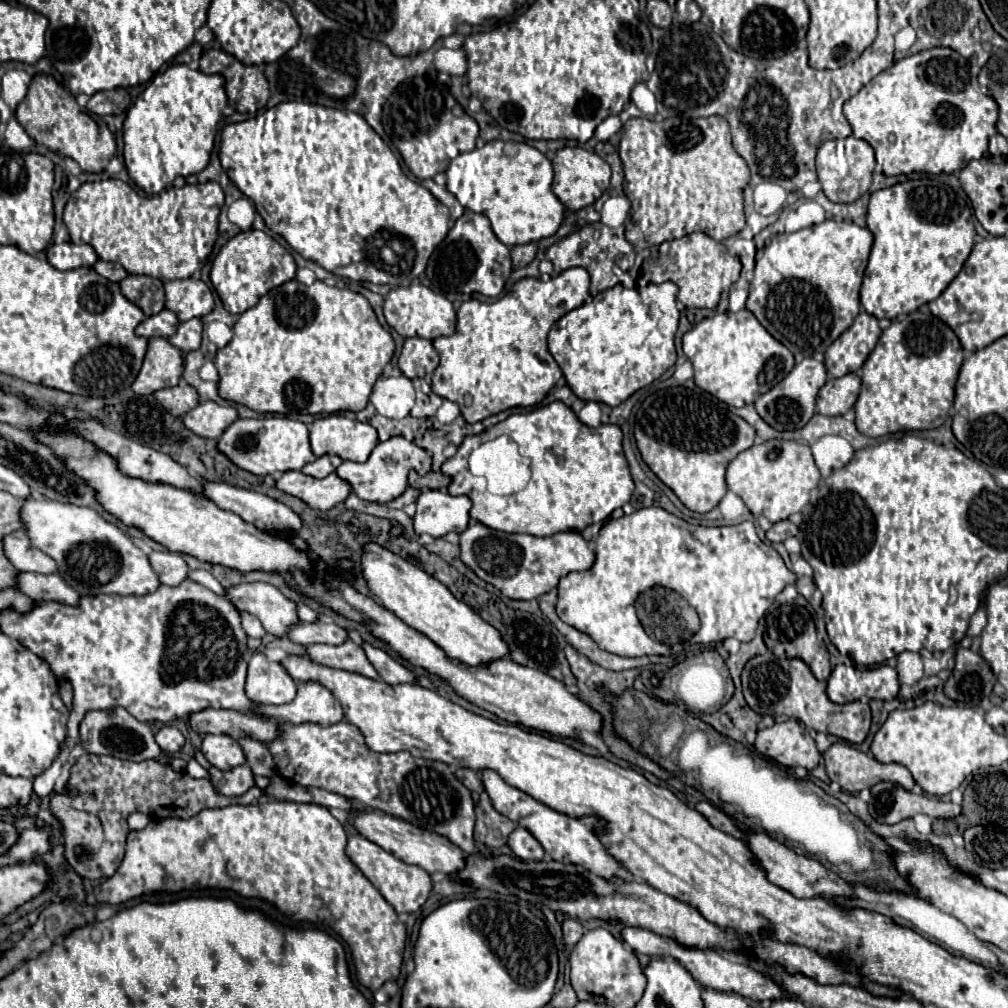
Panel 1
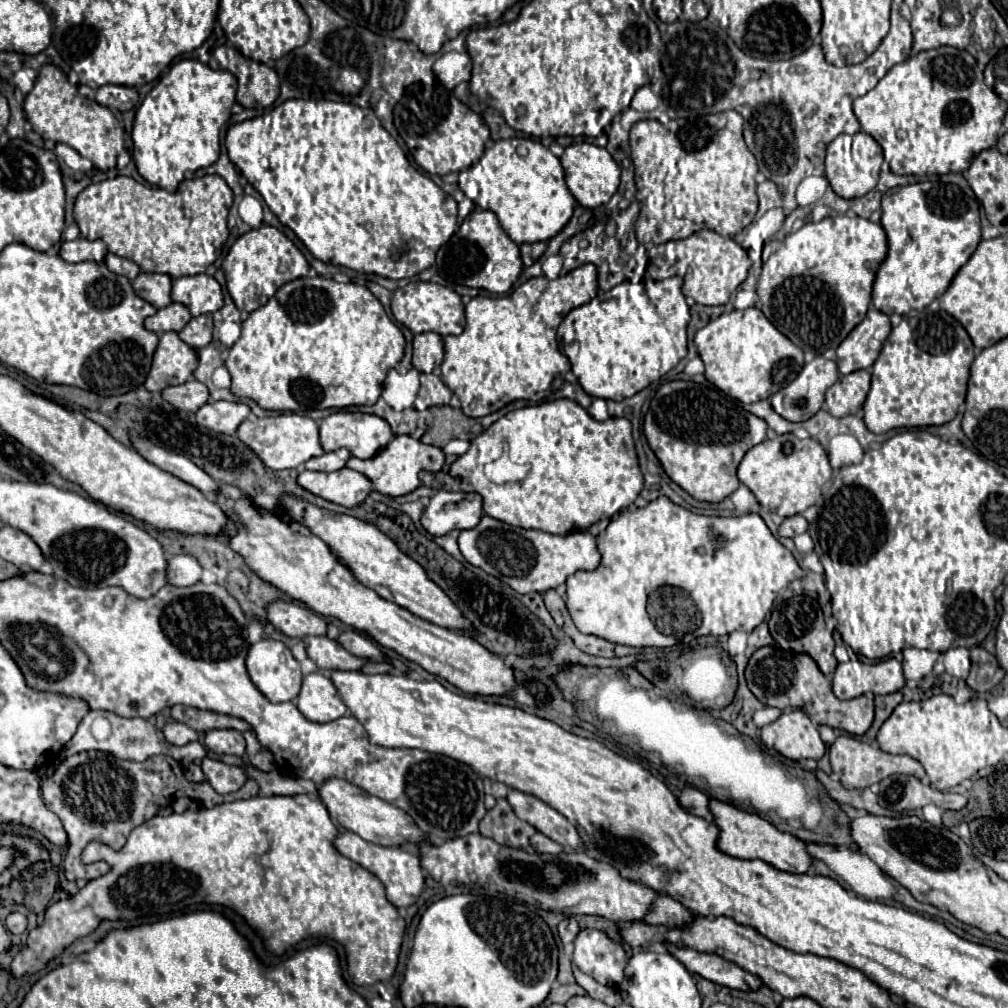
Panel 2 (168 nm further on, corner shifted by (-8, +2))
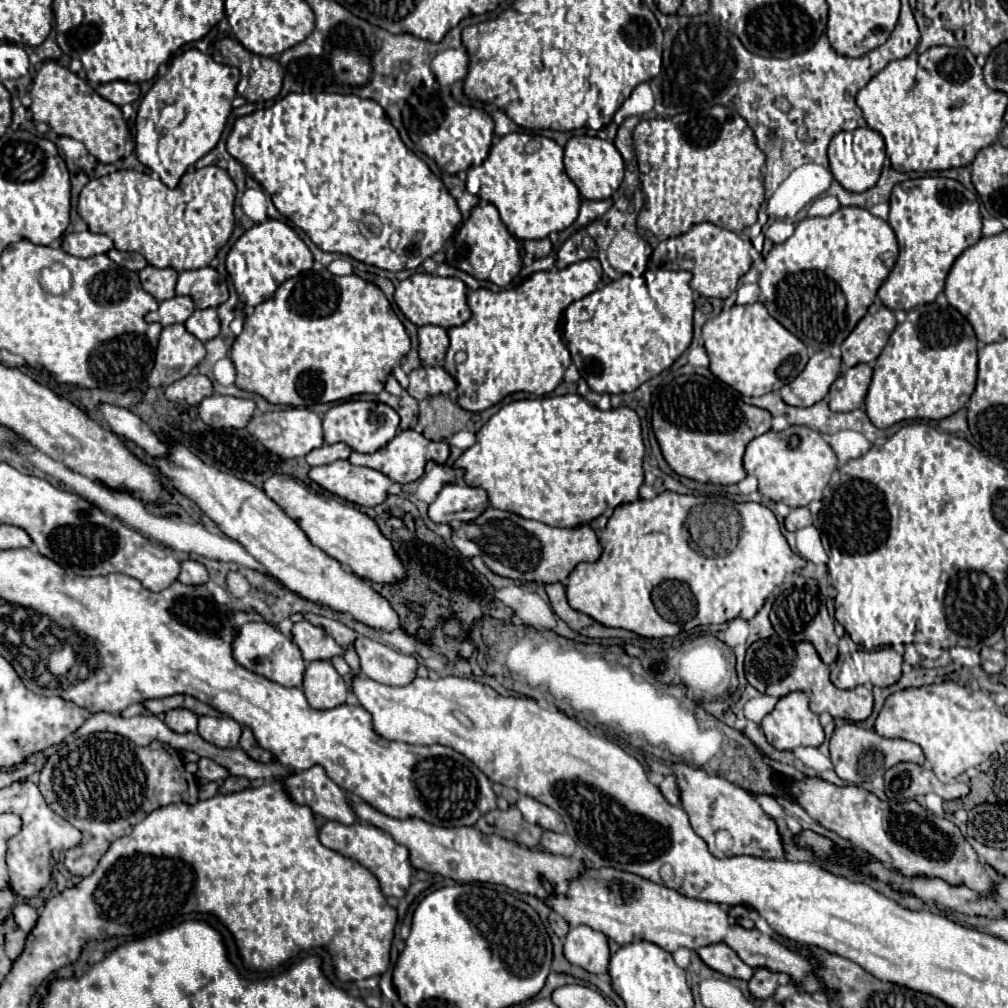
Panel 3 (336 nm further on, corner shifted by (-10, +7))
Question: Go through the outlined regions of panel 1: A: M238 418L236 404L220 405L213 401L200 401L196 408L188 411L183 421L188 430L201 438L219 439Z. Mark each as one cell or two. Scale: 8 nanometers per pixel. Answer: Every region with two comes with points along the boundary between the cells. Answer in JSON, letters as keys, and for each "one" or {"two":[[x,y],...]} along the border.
{"A":"one"}

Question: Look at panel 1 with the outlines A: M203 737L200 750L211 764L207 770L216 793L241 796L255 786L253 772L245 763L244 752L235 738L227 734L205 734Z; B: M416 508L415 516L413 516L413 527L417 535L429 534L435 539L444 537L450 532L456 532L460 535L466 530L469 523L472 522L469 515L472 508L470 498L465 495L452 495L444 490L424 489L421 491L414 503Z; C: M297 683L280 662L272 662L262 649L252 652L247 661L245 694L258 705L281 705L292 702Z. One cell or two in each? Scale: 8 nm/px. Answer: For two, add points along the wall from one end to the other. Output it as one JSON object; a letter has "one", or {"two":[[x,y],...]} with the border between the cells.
{"A":{"two":[[244,763],[230,769],[220,769],[213,765],[211,766]]},"B":"one","C":"one"}

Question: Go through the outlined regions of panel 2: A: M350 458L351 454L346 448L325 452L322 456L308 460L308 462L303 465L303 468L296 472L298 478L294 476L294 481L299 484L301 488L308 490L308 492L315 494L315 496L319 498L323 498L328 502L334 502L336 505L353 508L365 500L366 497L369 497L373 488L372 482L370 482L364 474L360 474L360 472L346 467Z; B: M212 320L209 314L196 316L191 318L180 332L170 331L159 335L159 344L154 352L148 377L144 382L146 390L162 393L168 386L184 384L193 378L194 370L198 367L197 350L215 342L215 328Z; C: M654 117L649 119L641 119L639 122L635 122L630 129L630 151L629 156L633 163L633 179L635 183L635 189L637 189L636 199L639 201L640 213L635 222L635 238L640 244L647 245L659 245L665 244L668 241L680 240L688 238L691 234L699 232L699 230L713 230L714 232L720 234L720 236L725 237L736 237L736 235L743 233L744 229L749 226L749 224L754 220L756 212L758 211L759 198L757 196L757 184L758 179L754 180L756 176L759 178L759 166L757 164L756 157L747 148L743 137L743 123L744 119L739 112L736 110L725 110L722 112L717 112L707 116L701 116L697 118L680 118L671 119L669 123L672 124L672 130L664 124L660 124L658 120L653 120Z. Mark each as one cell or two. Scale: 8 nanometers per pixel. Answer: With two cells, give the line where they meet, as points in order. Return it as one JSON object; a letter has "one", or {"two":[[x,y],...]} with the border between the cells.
{"A":{"two":[[345,467],[333,471],[315,471],[303,468]]},"B":{"two":[[177,333],[183,341],[196,351]]},"C":"one"}

